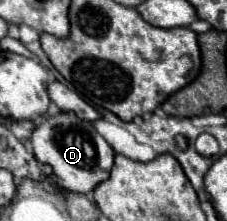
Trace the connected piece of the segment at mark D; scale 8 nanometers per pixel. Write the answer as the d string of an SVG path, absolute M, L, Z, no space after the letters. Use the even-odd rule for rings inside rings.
M65 112L41 120L31 136L31 146L35 158L41 164L49 164L53 168L53 182L69 192L93 192L99 182L105 182L109 178L115 160L113 148L91 126L91 122L83 122L75 114Z

